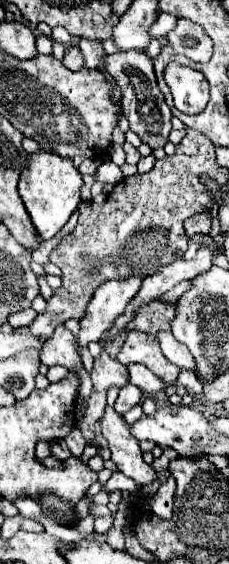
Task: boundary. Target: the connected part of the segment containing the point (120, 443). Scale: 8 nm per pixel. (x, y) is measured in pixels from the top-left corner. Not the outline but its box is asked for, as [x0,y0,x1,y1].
[100,386,154,486]

